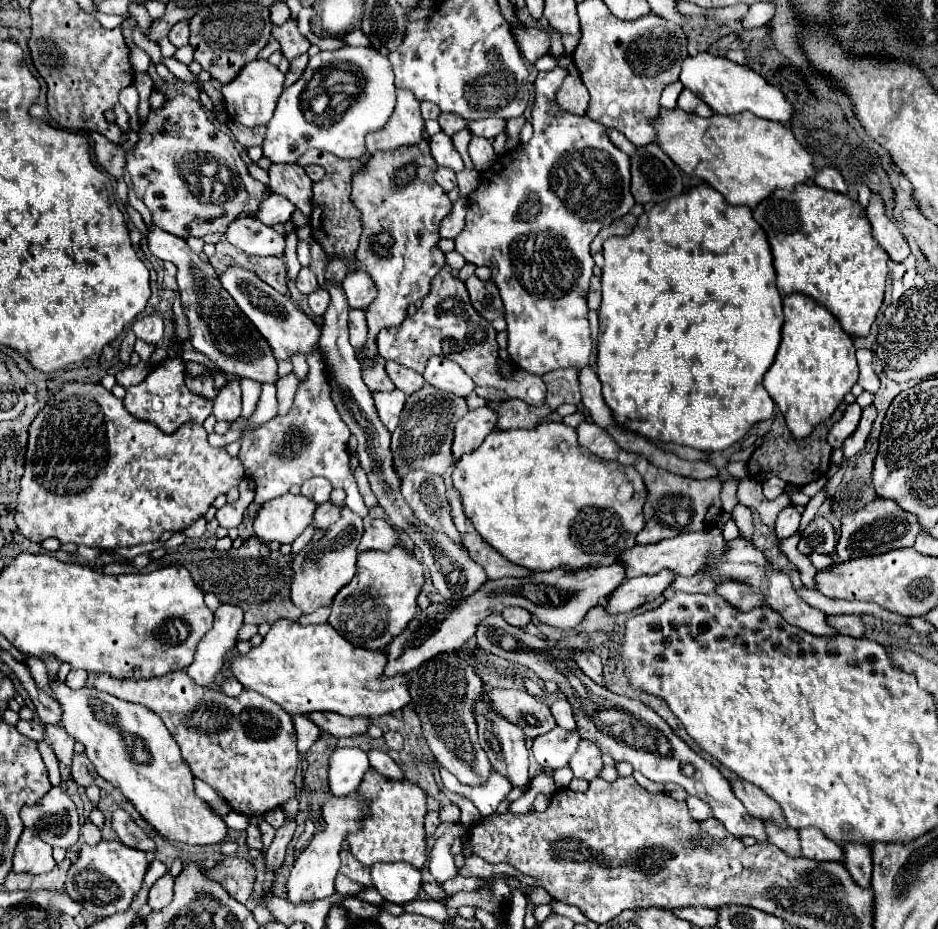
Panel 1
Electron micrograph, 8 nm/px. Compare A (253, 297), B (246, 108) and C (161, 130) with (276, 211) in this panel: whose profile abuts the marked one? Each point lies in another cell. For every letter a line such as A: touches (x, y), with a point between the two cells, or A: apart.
A: apart
B: apart
C: touches (261, 204)

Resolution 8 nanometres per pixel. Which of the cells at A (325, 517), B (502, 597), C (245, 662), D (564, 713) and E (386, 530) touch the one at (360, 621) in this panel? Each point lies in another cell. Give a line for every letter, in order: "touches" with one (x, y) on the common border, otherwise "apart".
A: apart
B: touches (402, 630)
C: touches (350, 642)
D: apart
E: touches (379, 550)

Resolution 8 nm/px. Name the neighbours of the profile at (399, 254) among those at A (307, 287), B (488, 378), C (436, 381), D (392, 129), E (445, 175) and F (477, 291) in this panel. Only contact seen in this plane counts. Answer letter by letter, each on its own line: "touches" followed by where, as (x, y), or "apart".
A: apart
B: touches (385, 327)
C: apart
D: touches (399, 147)
E: touches (437, 182)
F: apart

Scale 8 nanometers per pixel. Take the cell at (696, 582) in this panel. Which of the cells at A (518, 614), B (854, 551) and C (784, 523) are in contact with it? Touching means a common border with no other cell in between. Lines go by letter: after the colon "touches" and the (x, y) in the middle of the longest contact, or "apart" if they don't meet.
A: apart
B: apart
C: apart

